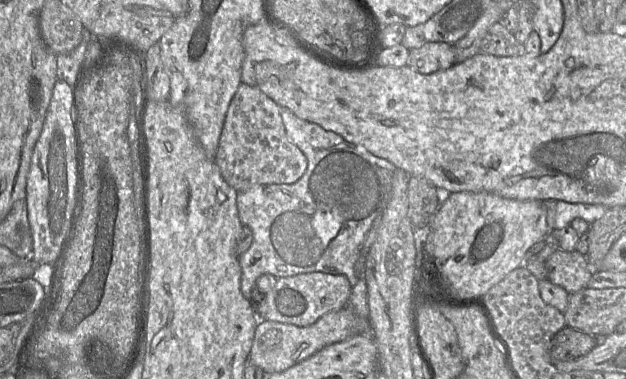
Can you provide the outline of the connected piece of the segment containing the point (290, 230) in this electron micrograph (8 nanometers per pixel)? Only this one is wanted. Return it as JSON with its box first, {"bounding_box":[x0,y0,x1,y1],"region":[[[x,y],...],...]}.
{"bounding_box":[237,107,396,300],"region":[[[280,107],[280,115],[287,139],[304,154],[307,159],[307,168],[302,177],[295,183],[259,185],[244,192],[237,192],[237,209],[240,222],[242,225],[249,227],[253,234],[253,241],[249,249],[244,254],[239,255],[240,289],[242,295],[248,300],[250,299],[252,288],[256,285],[256,280],[264,274],[270,274],[277,279],[310,272],[342,274],[347,277],[351,287],[353,287],[363,277],[365,259],[375,241],[385,206],[390,197],[392,177],[396,170],[396,167],[391,162],[373,155],[363,145],[348,142],[337,133],[327,131],[316,123],[300,119],[286,107]]]}

